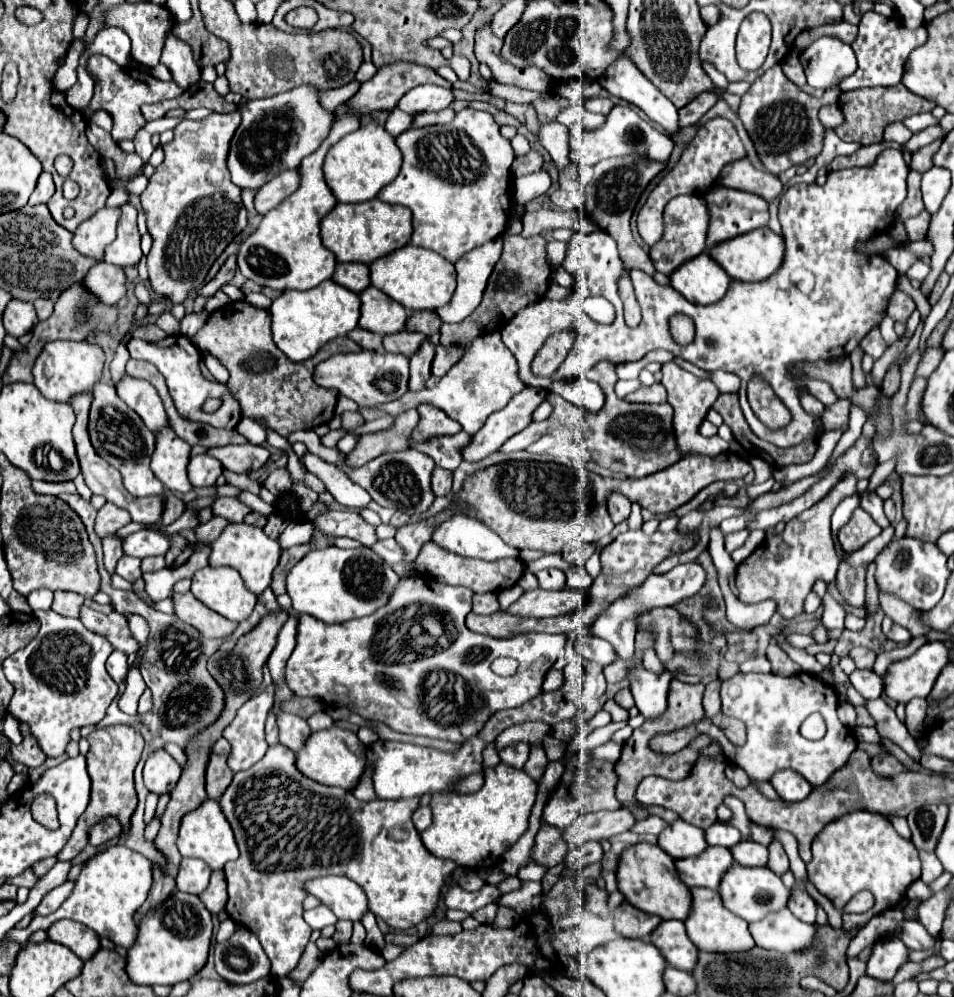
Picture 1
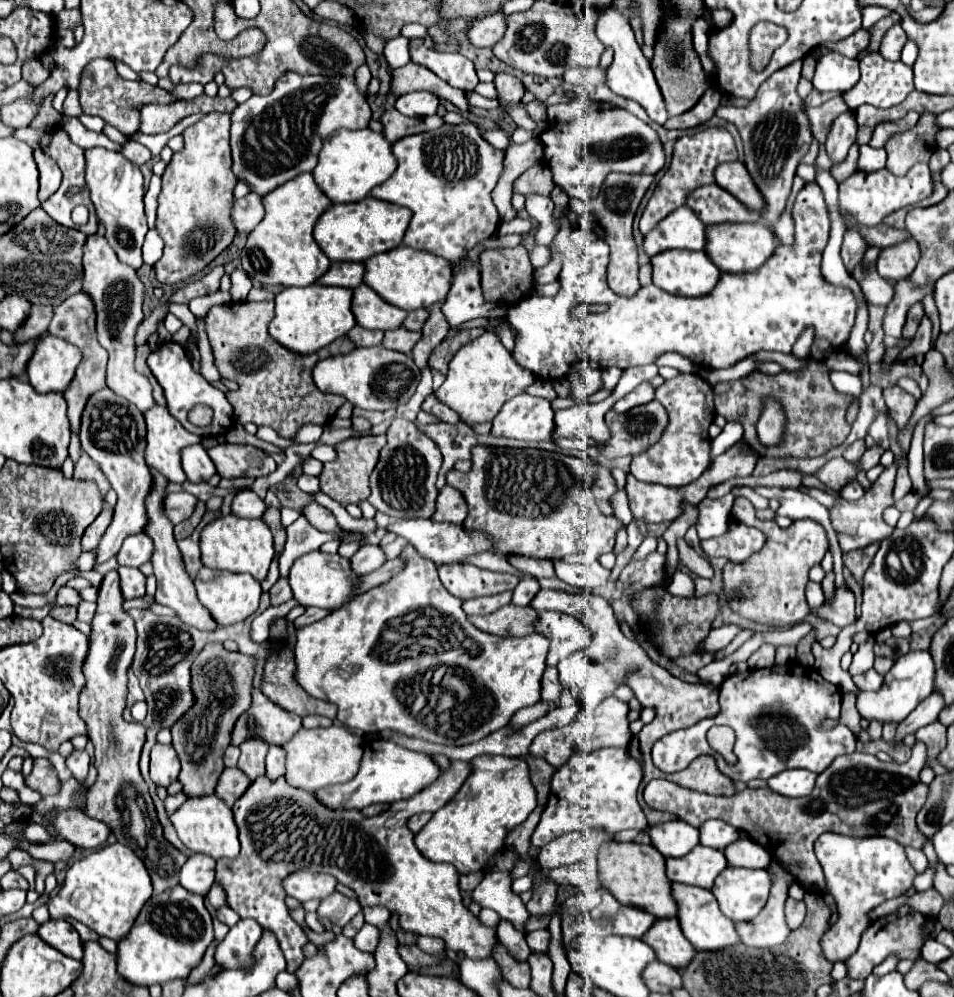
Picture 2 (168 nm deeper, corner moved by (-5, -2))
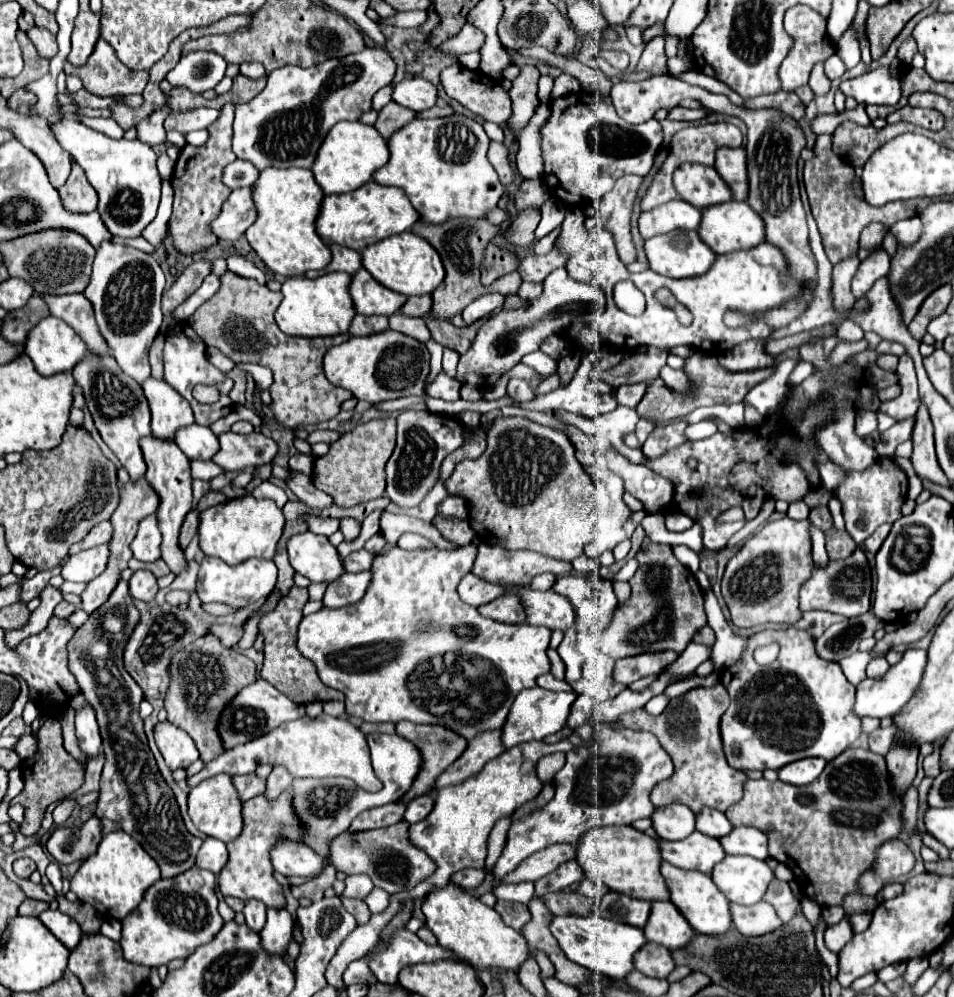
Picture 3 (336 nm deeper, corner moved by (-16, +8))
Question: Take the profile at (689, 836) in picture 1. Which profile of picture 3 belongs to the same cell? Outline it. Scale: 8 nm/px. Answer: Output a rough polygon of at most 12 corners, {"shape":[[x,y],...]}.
{"shape":[[680,803],[656,807],[652,827],[678,841],[694,831],[694,813]]}

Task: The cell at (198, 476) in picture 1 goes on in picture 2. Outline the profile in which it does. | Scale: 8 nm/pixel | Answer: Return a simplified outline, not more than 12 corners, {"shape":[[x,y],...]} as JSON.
{"shape":[[201,445],[181,451],[191,483],[205,483],[217,473]]}

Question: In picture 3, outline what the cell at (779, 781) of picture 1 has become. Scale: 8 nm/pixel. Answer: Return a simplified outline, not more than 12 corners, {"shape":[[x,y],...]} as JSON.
{"shape":[[822,757],[788,763],[778,771],[780,781],[808,785],[824,769]]}

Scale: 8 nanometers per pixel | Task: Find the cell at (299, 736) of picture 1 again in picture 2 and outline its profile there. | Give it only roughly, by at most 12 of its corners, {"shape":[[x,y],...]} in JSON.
{"shape":[[259,689],[233,729],[233,745],[261,737],[283,745],[301,717],[277,707]]}

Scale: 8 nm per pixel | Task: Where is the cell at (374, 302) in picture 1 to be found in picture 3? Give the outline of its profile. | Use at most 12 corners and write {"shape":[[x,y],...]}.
{"shape":[[366,269],[352,275],[356,313],[390,315],[404,295],[380,285]]}

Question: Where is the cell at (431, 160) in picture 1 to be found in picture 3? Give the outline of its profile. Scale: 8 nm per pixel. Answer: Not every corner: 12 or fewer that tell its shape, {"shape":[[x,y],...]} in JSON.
{"shape":[[466,115],[412,119],[372,173],[422,221],[480,219],[504,193]]}

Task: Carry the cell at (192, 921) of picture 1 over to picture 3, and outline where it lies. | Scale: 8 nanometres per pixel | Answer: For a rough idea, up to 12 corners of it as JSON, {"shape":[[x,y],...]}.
{"shape":[[196,865],[122,921],[124,959],[186,959],[224,925]]}

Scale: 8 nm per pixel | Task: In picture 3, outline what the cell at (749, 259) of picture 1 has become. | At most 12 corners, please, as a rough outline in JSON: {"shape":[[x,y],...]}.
{"shape":[[744,201],[702,209],[698,235],[716,255],[764,241]]}

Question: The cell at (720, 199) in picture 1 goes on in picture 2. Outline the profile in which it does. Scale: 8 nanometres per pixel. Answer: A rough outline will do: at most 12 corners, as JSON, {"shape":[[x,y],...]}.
{"shape":[[719,185],[689,195],[705,225],[755,223],[751,211]]}

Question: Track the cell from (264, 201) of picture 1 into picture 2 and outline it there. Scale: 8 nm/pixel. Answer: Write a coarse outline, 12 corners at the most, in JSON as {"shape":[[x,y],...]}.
{"shape":[[249,193],[233,203],[237,231],[253,231],[265,217],[263,197]]}

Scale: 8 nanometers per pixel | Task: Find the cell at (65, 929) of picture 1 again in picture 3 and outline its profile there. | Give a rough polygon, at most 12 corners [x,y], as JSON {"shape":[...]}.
{"shape":[[46,909],[38,919],[66,949],[80,943],[78,923]]}

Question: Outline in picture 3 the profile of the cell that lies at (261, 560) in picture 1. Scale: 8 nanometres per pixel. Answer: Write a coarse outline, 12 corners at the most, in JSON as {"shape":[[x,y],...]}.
{"shape":[[252,495],[200,513],[200,549],[272,559],[282,509]]}

